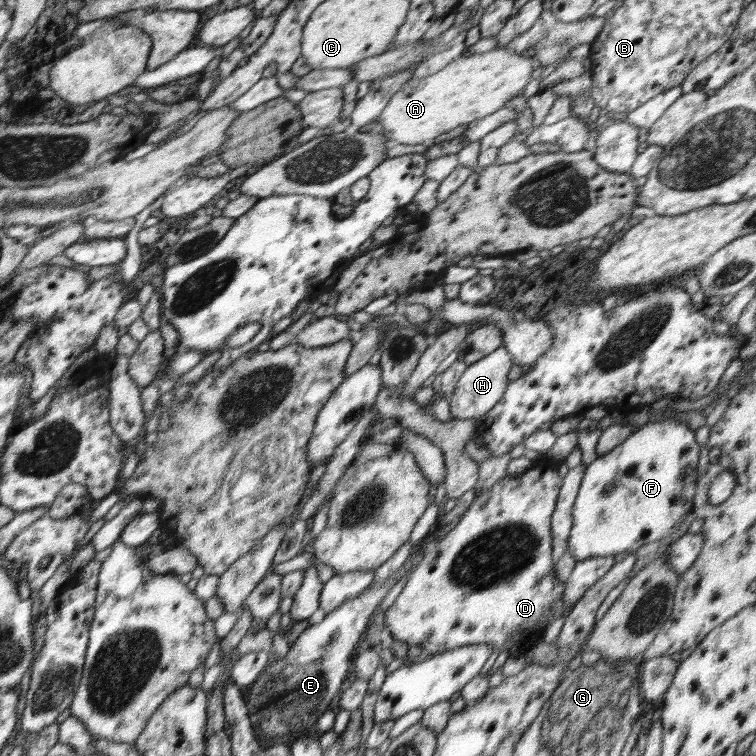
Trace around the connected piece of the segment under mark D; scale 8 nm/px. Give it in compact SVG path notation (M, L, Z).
M551 467L546 470L542 468L531 468L524 474L520 475L506 475L501 478L492 488L485 489L480 495L476 495L471 505L464 511L462 518L452 530L450 530L445 537L442 537L434 543L428 545L425 555L419 559L416 564L416 568L410 578L406 582L400 596L394 600L394 604L385 612L386 621L385 627L388 628L392 639L394 641L400 641L402 643L408 643L409 646L416 645L420 649L429 652L430 656L437 655L446 651L450 651L459 647L467 645L490 645L494 647L494 650L503 647L510 637L514 635L518 629L522 629L520 641L537 643L536 636L541 634L543 630L550 627L550 624L554 624L554 620L560 617L568 617L569 611L562 611L557 609L559 601L563 599L565 583L561 583L556 576L555 569L553 568L552 560L552 533L551 533L551 520L552 513L556 508L558 500L559 490L563 478L558 475L556 467Z

